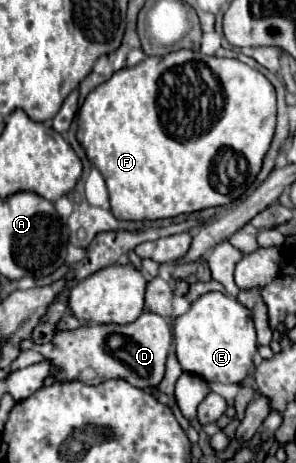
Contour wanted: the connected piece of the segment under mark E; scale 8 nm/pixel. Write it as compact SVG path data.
M206 293L190 309L174 319L174 347L180 367L208 383L242 383L256 353L256 333L250 311L224 293Z

